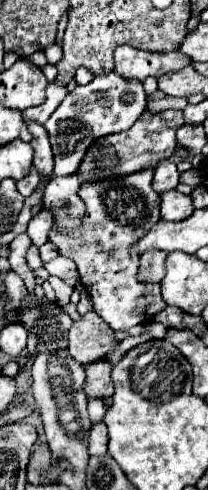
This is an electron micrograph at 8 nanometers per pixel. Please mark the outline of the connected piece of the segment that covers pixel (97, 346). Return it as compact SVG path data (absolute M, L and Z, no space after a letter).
M86 312L80 316L68 334L68 352L70 356L84 364L90 364L98 358L104 358L116 348L114 332L96 312Z

